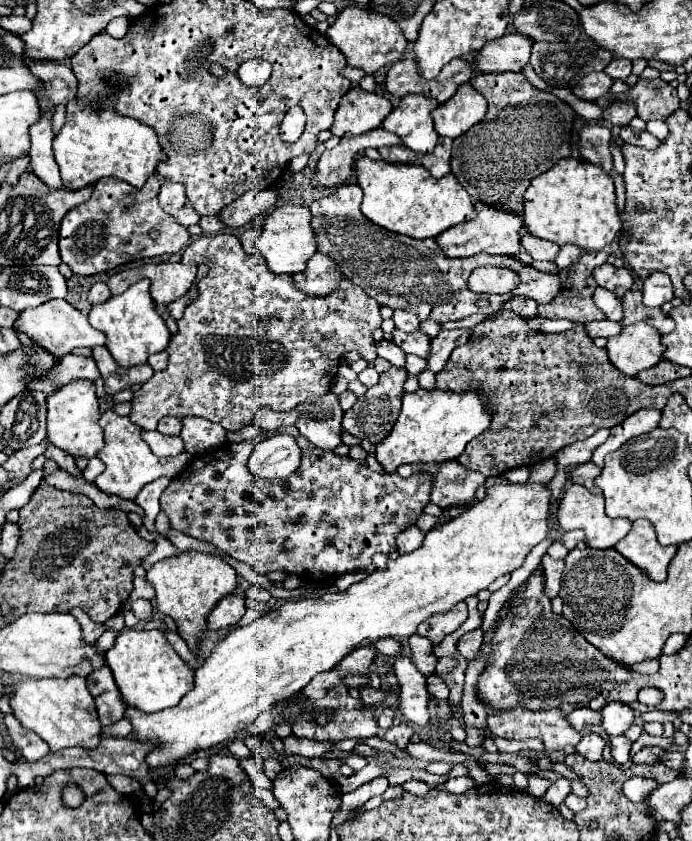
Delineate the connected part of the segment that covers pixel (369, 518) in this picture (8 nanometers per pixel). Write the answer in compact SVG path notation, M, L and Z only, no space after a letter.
M293 426L277 432L293 434L301 444L303 464L293 476L285 480L259 480L249 472L247 460L251 456L251 448L257 440L265 438L263 434L239 444L227 442L205 456L195 456L167 486L161 496L161 510L169 516L171 526L197 540L211 542L231 558L247 562L261 576L273 570L283 570L287 574L297 574L299 578L321 580L333 574L365 570L371 564L373 554L393 552L397 534L415 524L423 506L429 502L433 488L431 474L413 474L409 478L401 478L397 474L383 476L351 458L341 458L335 452L325 452L313 446Z

